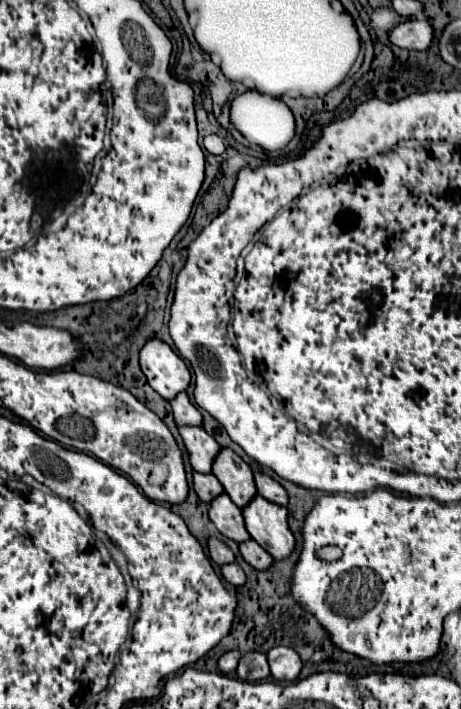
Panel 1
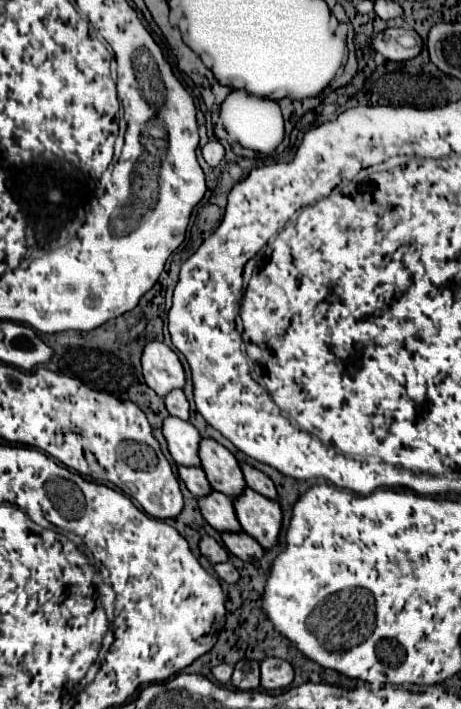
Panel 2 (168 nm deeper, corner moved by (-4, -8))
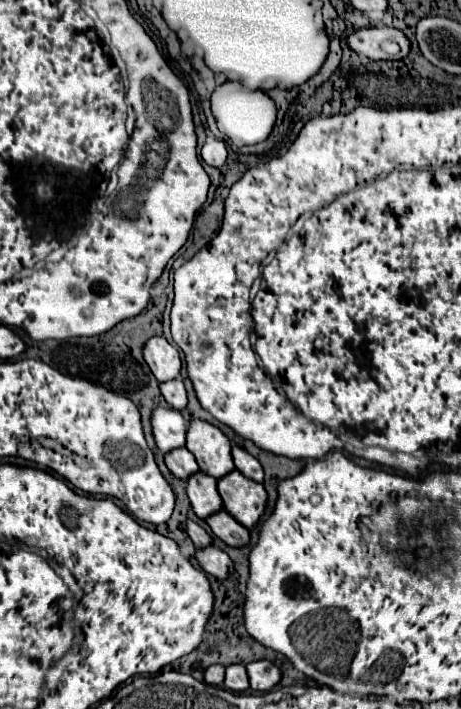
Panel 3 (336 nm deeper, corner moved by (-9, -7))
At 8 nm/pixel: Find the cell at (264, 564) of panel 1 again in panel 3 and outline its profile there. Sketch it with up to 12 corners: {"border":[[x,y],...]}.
{"border":[[227,511],[211,515],[213,535],[231,547],[251,541],[249,529]]}

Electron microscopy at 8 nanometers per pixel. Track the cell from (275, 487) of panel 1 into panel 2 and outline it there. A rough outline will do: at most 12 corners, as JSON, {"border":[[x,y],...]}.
{"border":[[242,464],[246,486],[276,498],[276,488],[264,472]]}

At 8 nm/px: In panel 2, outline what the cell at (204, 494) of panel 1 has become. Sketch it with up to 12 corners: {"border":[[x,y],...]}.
{"border":[[176,466],[180,480],[194,494],[212,490],[200,466]]}

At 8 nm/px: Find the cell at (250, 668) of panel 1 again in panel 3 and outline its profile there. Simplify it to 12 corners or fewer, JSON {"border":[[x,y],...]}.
{"border":[[229,665],[225,687],[235,693],[249,691],[245,665]]}

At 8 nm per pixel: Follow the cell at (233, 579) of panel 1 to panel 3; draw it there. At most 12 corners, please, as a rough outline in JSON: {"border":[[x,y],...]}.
{"border":[[215,545],[197,551],[201,569],[227,579],[233,567],[225,551]]}

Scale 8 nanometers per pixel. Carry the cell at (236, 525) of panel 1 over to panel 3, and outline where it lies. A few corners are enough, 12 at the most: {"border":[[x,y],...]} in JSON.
{"border":[[201,471],[187,479],[187,495],[201,519],[223,509],[217,479]]}

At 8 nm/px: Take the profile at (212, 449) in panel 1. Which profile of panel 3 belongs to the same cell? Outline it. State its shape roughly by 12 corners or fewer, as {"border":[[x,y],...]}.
{"border":[[157,407],[153,435],[163,453],[185,447],[189,423],[179,411]]}

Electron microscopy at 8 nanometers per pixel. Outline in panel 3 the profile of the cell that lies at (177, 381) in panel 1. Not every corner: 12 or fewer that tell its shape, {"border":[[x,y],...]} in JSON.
{"border":[[151,337],[143,355],[159,383],[179,377],[179,349]]}

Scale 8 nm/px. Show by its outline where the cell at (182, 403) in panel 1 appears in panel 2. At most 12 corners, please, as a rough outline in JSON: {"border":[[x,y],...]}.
{"border":[[182,390],[164,396],[166,410],[188,420],[188,400]]}

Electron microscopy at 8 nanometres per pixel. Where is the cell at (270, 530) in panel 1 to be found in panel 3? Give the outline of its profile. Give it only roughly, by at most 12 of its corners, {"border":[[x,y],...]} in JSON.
{"border":[[239,471],[217,489],[231,513],[255,529],[267,509],[267,491]]}

